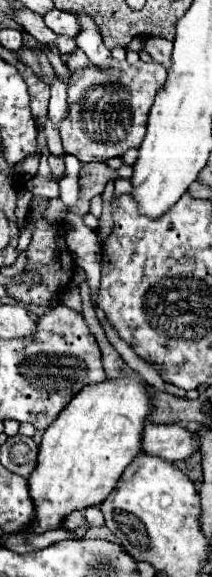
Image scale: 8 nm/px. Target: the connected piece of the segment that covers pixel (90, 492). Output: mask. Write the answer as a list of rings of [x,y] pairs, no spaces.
[[[121,377],[81,389],[45,429],[41,439],[37,467],[27,479],[35,505],[35,521],[33,529],[25,533],[41,535],[51,529],[61,529],[73,511],[83,511],[105,501],[125,467],[141,453],[141,431],[149,411],[149,393],[137,377]]]

